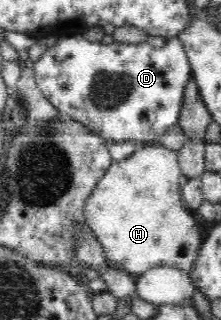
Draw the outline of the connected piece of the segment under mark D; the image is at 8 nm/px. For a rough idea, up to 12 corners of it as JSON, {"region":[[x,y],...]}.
{"region":[[60,36],[33,63],[62,116],[106,141],[177,128],[178,37]]}

